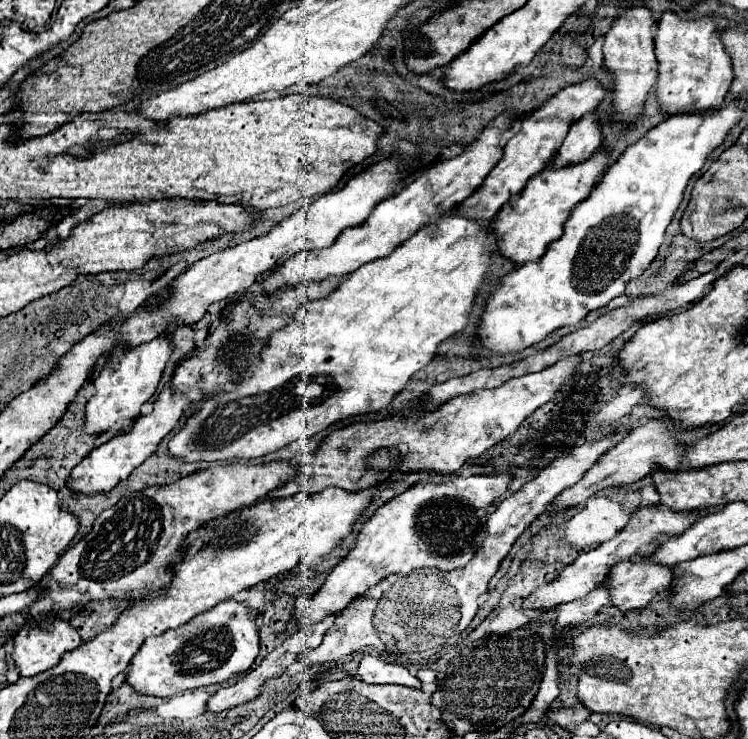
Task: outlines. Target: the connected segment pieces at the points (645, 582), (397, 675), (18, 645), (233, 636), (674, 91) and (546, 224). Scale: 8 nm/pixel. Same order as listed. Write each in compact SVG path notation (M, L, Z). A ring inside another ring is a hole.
M634 557L618 563L614 575L604 587L610 589L610 601L622 609L636 609L648 605L656 595L668 591L674 579L674 569L656 563L652 557Z
M372 655L362 657L356 677L366 681L366 683L396 683L396 685L420 689L418 677L414 677L404 665L386 663L378 657L372 657Z
M54 615L54 617L48 617L44 619L42 623L34 623L30 627L22 627L16 635L14 635L14 651L12 651L12 659L20 671L20 675L24 677L32 677L32 675L38 675L46 669L52 669L66 651L72 651L74 647L78 647L82 643L78 631L74 631L74 627Z
M228 599L176 629L146 639L130 663L126 681L140 693L170 697L188 689L222 683L248 671L258 657L258 647L258 613L252 613L240 601Z
M664 11L662 19L658 21L656 33L656 59L658 59L658 81L656 81L656 95L662 111L666 115L674 113L696 113L708 111L724 103L726 93L732 83L732 63L730 55L720 39L718 27L714 17L700 17L700 19L682 19L674 11Z
M602 147L582 163L546 167L544 171L536 173L520 193L512 195L510 201L502 205L494 219L494 227L502 231L502 239L498 239L500 253L518 265L538 261L546 253L548 243L562 237L564 223L570 217L572 209L592 193L592 189L608 171L608 155L610 151Z

